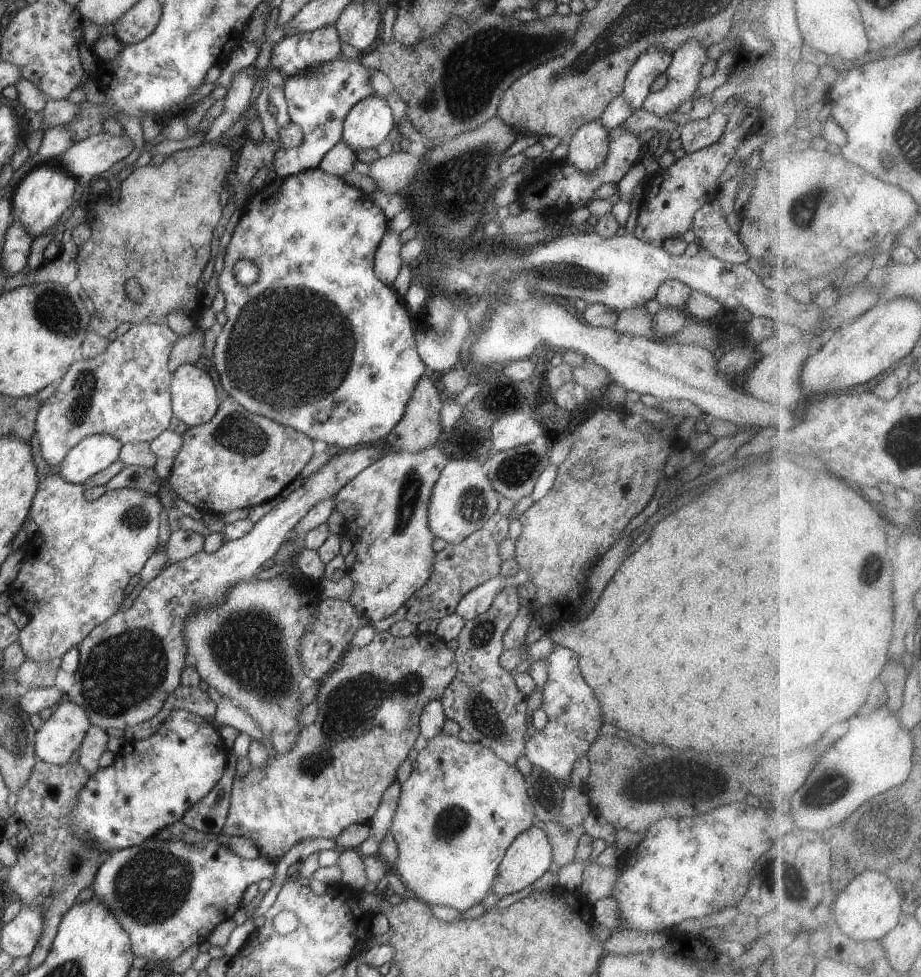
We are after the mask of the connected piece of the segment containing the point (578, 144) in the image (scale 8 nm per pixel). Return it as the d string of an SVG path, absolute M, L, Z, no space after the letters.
M600 119L584 123L570 137L566 161L585 173L593 173L604 164L611 142L608 128Z

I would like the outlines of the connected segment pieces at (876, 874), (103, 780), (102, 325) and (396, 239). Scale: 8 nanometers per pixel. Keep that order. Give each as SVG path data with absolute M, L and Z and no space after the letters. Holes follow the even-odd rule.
M867 870L855 878L848 888L840 893L836 908L836 918L842 930L859 941L881 941L890 934L901 921L904 899L893 878L883 871Z
M185 710L172 711L169 719L160 725L156 734L144 740L126 741L116 753L113 763L106 768L98 767L79 792L73 808L71 829L81 839L90 839L99 854L108 856L122 848L152 838L156 832L181 821L186 811L204 798L226 770L230 749L224 744L219 732L201 716Z
M207 142L168 155L160 166L136 167L118 184L117 200L114 200L111 192L97 197L96 194L89 194L92 198L83 207L87 212L86 223L91 230L91 236L83 245L78 246L76 262L79 268L77 278L87 297L96 306L97 316L91 316L89 324L94 333L107 337L124 322L133 325L163 325L167 322L167 314L177 310L187 314L200 304L201 291L196 285L210 270L212 232L222 216L225 205L223 186L226 184L228 172L233 171L234 166L234 156L226 144ZM130 278L137 280L143 289L144 296L139 304L130 301L124 291L124 284Z
M390 224L378 245L373 258L373 269L376 278L385 285L392 287L402 266L400 233Z

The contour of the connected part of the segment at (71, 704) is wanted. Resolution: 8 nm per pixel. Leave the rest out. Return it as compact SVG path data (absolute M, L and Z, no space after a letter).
M70 699L62 702L35 734L35 753L40 761L63 765L75 760L92 726L87 710Z

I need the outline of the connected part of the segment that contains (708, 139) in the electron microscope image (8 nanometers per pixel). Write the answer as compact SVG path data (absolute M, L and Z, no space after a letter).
M715 113L705 119L684 121L680 129L680 142L690 154L706 148L720 140L729 118L723 113Z

